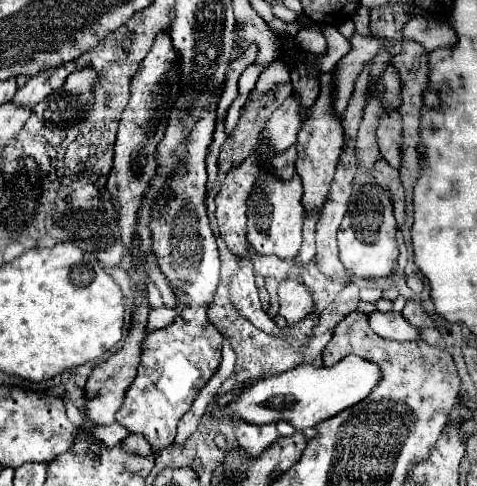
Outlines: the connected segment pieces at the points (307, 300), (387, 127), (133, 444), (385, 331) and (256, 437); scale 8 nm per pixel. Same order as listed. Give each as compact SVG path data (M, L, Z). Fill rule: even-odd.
M286 279L286 283L278 287L278 295L280 295L280 315L288 321L288 325L302 321L314 311L312 293L302 281Z
M390 111L382 115L378 127L378 143L382 157L396 169L402 165L402 117L398 111Z
M130 434L121 443L124 449L130 453L138 453L143 457L152 454L152 446L140 434Z
M370 313L370 327L374 329L374 333L378 333L380 337L386 339L394 339L394 341L416 341L420 339L420 331L410 325L402 313Z
M234 421L234 433L240 447L246 449L248 455L258 457L264 449L270 447L278 439L276 425L246 425L246 421Z

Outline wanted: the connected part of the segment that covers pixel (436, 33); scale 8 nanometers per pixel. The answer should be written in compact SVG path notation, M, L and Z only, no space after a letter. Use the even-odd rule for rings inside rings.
M414 15L402 29L402 35L410 41L424 45L428 53L440 47L454 47L458 39L446 19L436 21L434 17L426 15Z

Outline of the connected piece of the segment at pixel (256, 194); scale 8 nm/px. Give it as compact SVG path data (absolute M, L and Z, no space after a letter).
M262 135L258 137L258 163L262 177L258 177L250 197L248 197L248 225L246 237L248 243L260 255L278 255L280 259L294 259L302 243L302 223L304 223L304 205L302 205L302 181L294 175L290 181L282 181L270 173L270 161L276 155L270 145L264 145Z

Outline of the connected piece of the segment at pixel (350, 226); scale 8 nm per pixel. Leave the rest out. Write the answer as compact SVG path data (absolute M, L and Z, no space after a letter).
M364 185L364 189L356 195L350 207L352 209L342 219L342 229L338 231L338 247L340 261L348 271L358 277L386 277L394 271L398 259L398 243L396 243L396 221L392 215L392 197L386 189L378 185Z

